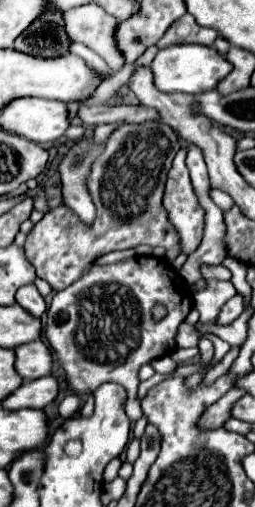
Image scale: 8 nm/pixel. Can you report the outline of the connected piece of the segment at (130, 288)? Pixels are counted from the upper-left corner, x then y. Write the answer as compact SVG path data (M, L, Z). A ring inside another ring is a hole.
M134 256L106 266L92 266L74 284L56 292L48 310L46 338L50 348L56 352L60 364L64 366L68 382L74 392L86 394L104 382L118 382L128 392L126 414L132 422L136 422L142 416L140 400L136 398L138 370L142 364L148 364L150 360L164 356L164 352L170 354L176 348L178 326L186 320L190 308L192 308L192 296L186 284L182 282L182 276L172 268L168 260L156 256ZM156 304L166 308L166 316L162 320L152 320L152 308Z

